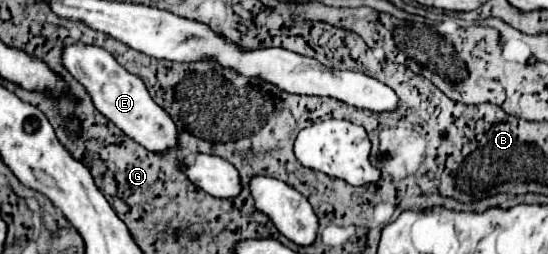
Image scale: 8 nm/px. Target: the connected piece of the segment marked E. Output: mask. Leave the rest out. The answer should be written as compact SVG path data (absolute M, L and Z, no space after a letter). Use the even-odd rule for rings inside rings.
M65 46L63 48L63 64L65 68L87 88L87 92L93 98L95 108L107 116L113 124L117 124L127 136L131 136L135 142L143 144L149 152L167 152L175 146L179 146L179 132L175 128L175 122L171 116L167 116L167 110L155 104L151 100L143 80L139 76L127 72L123 66L117 64L117 60L103 48L97 46Z

